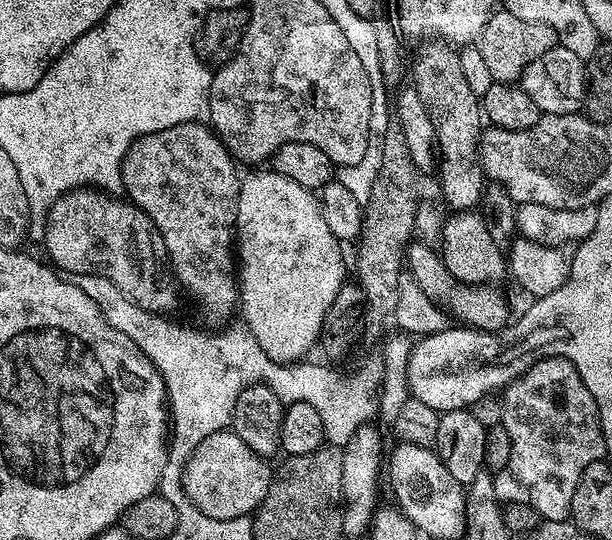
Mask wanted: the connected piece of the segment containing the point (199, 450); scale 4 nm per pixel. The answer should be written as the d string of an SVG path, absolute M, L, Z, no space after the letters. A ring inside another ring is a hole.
M223 430L204 438L192 448L182 468L182 492L200 514L213 520L250 516L261 504L272 479L261 459L247 452L233 431Z

